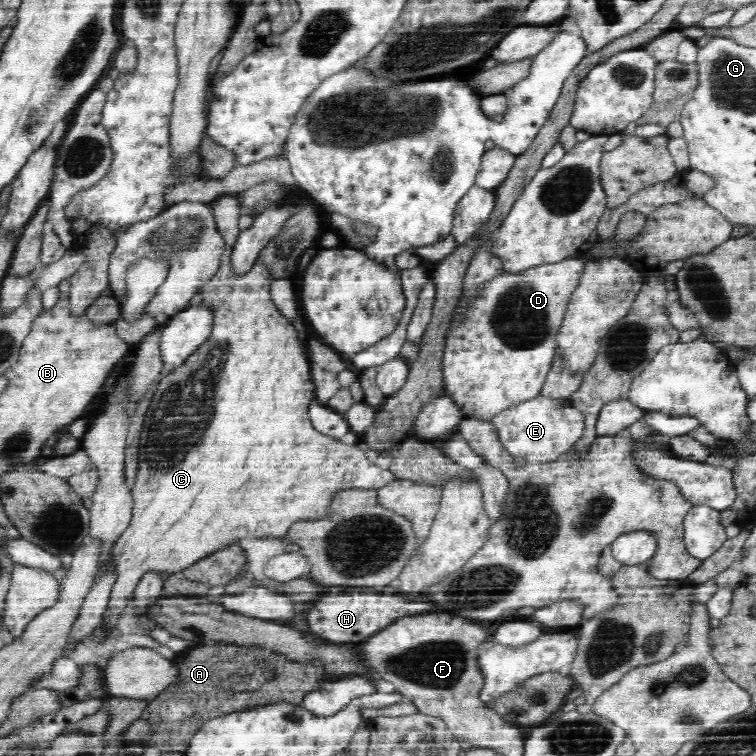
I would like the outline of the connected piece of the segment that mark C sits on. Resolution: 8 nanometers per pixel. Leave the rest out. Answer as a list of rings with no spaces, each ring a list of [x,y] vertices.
[[[224,194],[214,201],[211,201],[212,212],[216,219],[216,226],[226,243],[220,263],[220,268],[216,270],[216,274],[212,276],[202,290],[202,301],[204,305],[212,306],[215,310],[214,328],[210,338],[204,341],[196,348],[196,353],[193,353],[185,362],[184,365],[178,366],[172,373],[168,373],[159,380],[157,389],[153,394],[151,404],[147,413],[142,428],[142,434],[139,442],[139,467],[137,475],[131,489],[133,498],[132,516],[126,530],[119,536],[114,544],[114,565],[116,565],[116,583],[114,583],[111,600],[108,603],[107,611],[103,614],[103,619],[96,630],[92,631],[88,640],[97,640],[102,644],[108,637],[106,634],[112,628],[116,628],[120,614],[125,611],[132,601],[132,596],[136,586],[140,580],[149,572],[160,572],[160,575],[170,576],[179,574],[188,568],[190,564],[196,564],[201,557],[208,556],[216,549],[227,547],[230,543],[238,543],[242,538],[266,538],[272,536],[277,538],[284,536],[288,532],[290,526],[298,520],[317,520],[318,517],[325,515],[328,509],[329,502],[336,493],[341,489],[348,488],[368,488],[377,490],[385,484],[390,484],[397,479],[395,473],[389,470],[382,470],[374,463],[368,461],[366,451],[362,451],[357,445],[346,445],[340,442],[340,439],[334,439],[326,436],[323,433],[316,432],[310,424],[310,416],[308,416],[308,406],[314,400],[314,384],[310,382],[310,362],[298,342],[296,330],[292,324],[288,324],[288,320],[276,310],[276,306],[272,304],[270,295],[270,285],[274,280],[269,270],[260,262],[253,264],[253,267],[244,274],[244,276],[235,276],[231,268],[229,268],[229,257],[232,254],[234,242],[237,240],[240,232],[239,218],[240,207],[239,199],[236,194]]]

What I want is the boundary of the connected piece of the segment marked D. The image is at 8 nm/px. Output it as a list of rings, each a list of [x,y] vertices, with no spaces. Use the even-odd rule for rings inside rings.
[[[586,258],[566,259],[536,265],[522,272],[502,272],[482,281],[470,304],[460,311],[445,337],[442,350],[442,376],[445,394],[452,398],[464,418],[491,421],[499,412],[540,395],[555,360],[555,341],[565,318],[569,298],[580,282]]]

